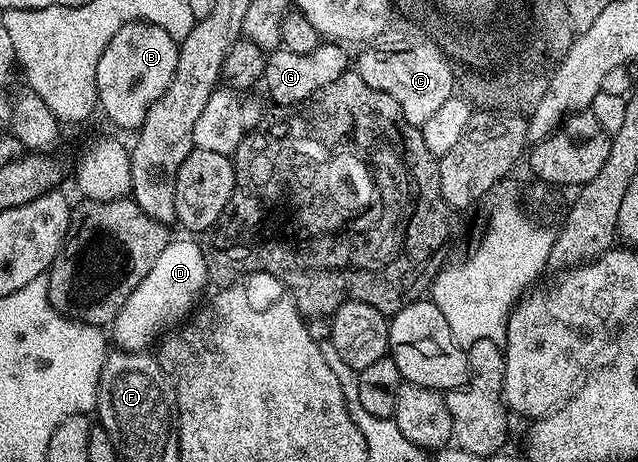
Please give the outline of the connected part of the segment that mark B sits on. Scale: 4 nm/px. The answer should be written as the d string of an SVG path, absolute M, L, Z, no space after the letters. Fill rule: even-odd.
M133 20L131 24L120 26L108 42L108 46L100 54L100 62L96 66L96 90L98 91L97 107L118 128L137 130L142 127L144 118L152 106L168 90L168 82L172 82L172 74L176 74L179 41L173 40L160 26L148 20Z

